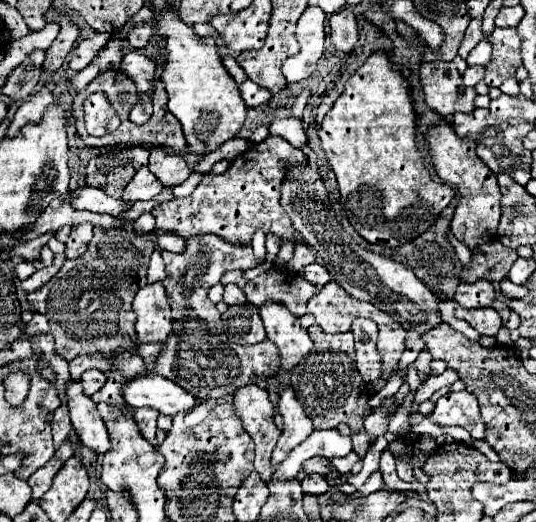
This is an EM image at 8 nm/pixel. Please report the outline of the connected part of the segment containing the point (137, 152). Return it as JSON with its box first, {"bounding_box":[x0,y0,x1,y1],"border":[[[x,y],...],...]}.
{"bounding_box":[85,147,149,199],"border":[[[127,147],[105,157],[93,157],[87,163],[85,183],[103,189],[107,195],[121,199],[125,185],[141,167],[147,165],[149,151],[145,147]]]}

